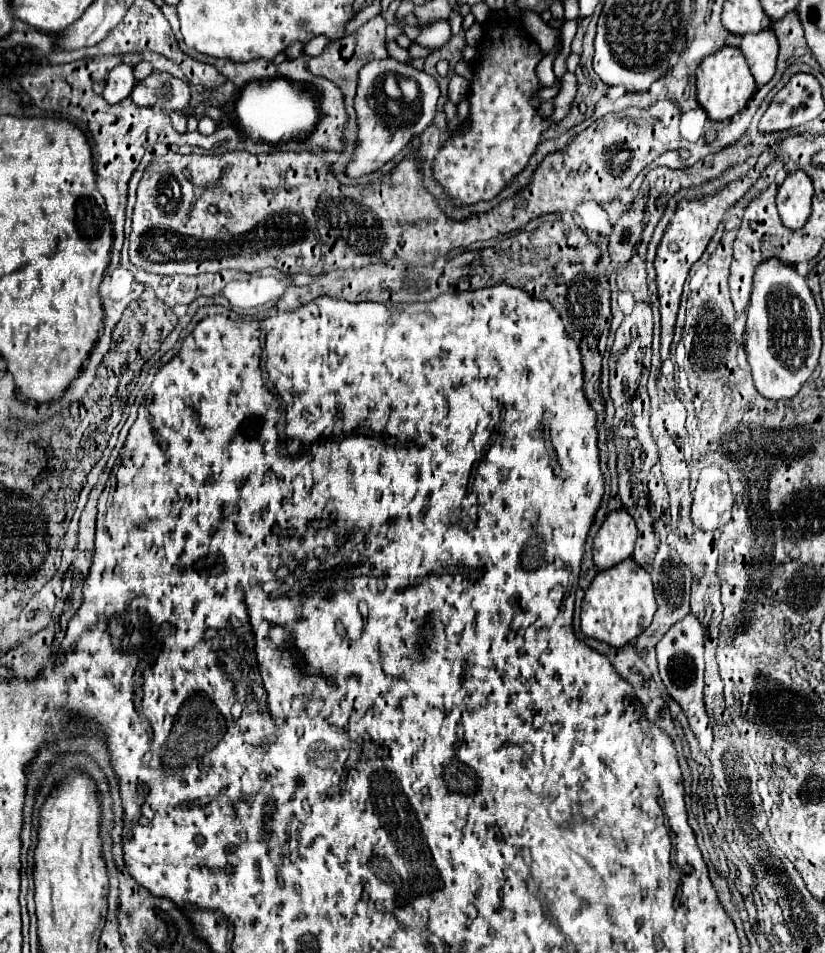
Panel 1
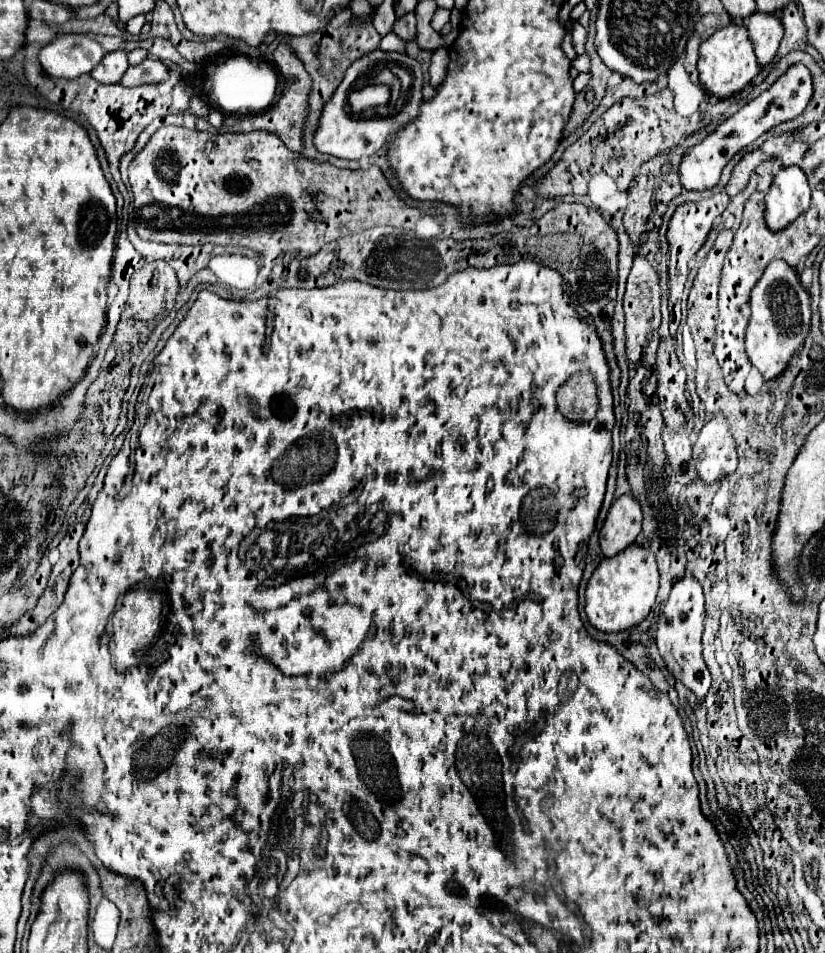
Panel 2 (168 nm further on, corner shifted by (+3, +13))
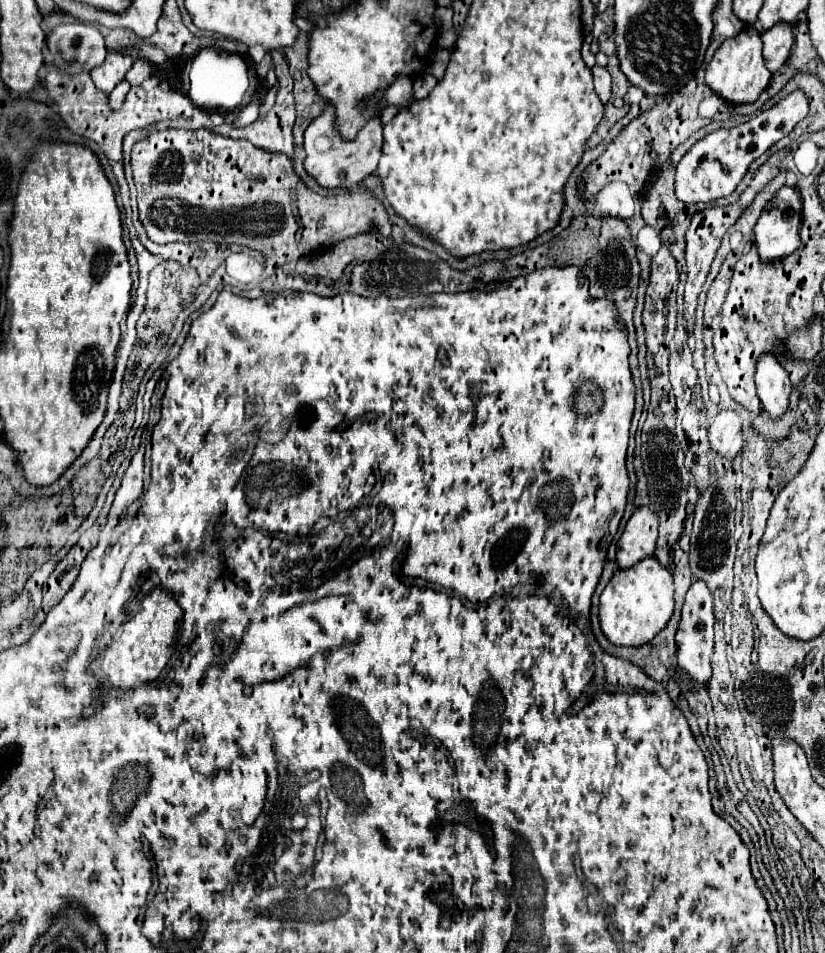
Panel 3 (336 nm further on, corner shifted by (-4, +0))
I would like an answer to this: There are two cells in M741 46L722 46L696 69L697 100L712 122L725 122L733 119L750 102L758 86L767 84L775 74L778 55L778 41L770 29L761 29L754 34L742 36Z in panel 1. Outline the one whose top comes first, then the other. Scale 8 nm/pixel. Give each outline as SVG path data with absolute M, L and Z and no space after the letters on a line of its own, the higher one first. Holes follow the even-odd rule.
M761 29L754 34L742 36L741 53L748 62L751 74L758 86L767 84L775 74L778 55L778 41L770 29Z
M725 45L702 61L695 71L696 97L701 108L712 122L733 119L736 114L744 110L758 89L745 56L741 53L741 49Z

